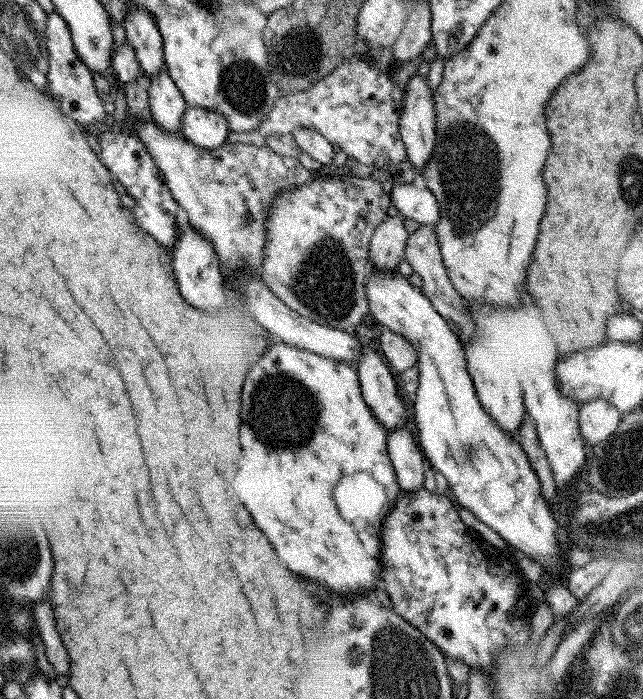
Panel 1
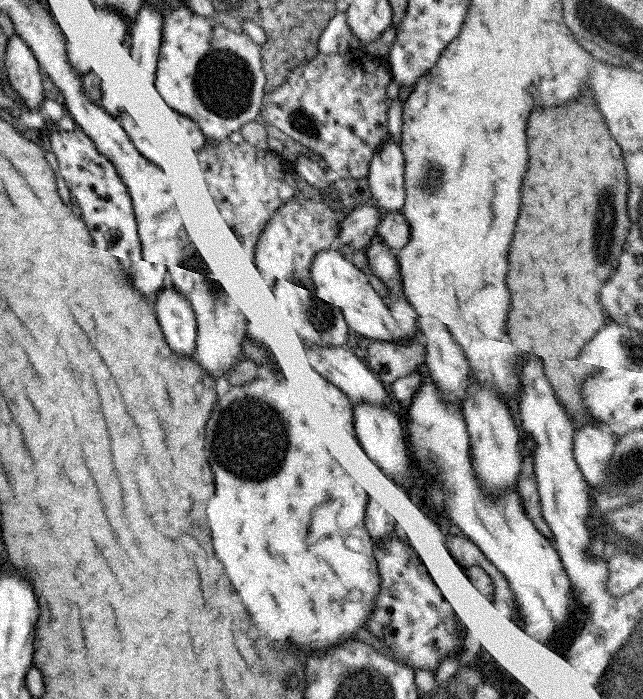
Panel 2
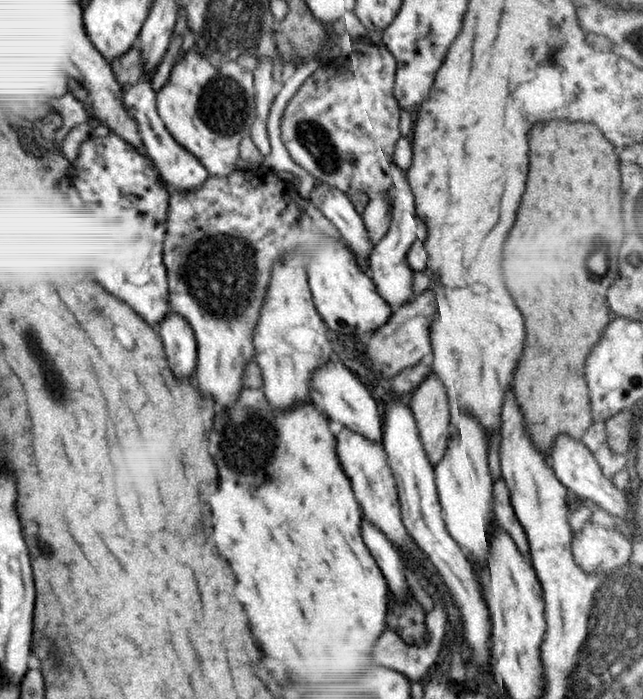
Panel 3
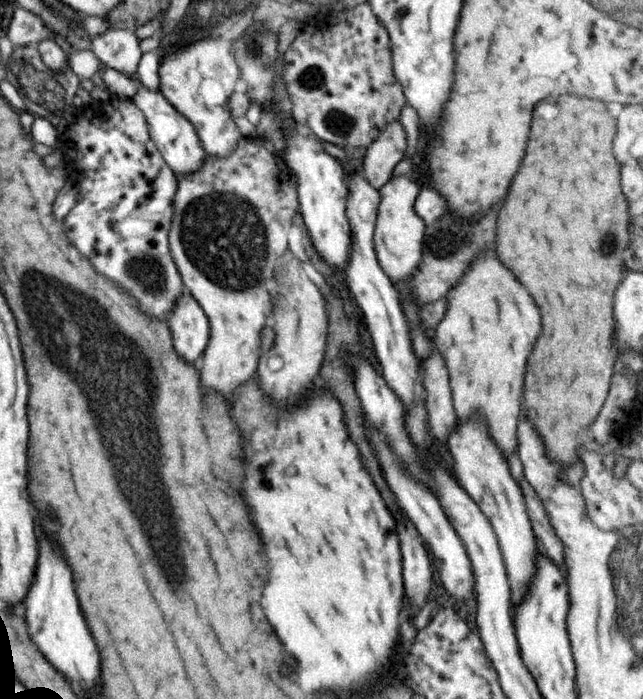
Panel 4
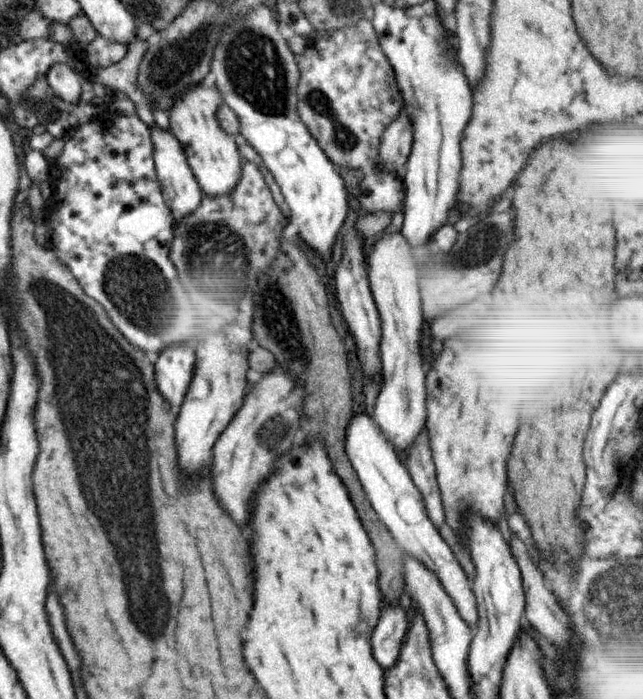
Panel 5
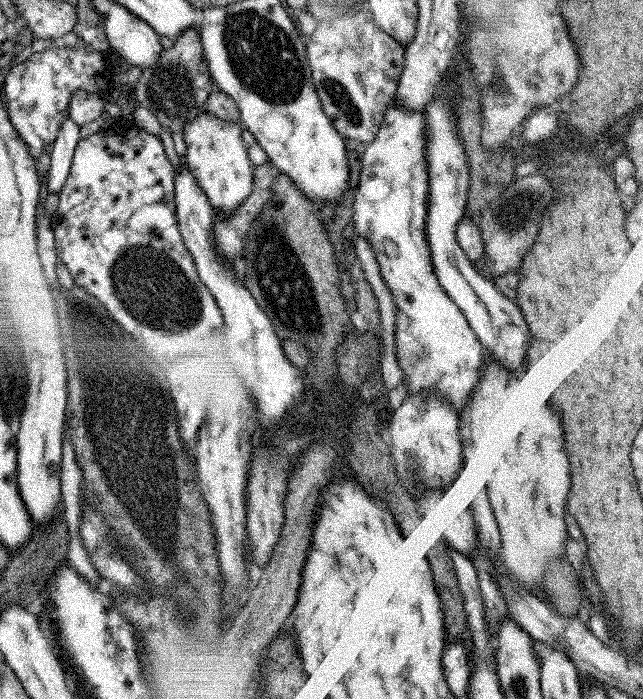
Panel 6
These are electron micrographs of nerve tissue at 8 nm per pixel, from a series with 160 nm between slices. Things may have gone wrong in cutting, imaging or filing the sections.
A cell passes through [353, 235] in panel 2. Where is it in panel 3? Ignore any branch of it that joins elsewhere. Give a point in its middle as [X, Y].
[377, 217]

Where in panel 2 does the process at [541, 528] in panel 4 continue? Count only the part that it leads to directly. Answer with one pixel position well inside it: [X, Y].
[527, 487]

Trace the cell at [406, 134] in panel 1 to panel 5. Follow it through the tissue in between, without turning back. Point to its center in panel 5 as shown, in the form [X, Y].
[400, 411]

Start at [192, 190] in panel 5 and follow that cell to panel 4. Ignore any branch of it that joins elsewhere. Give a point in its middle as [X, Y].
[175, 135]

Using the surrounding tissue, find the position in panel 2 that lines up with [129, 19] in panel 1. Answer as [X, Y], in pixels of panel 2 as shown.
[115, 11]

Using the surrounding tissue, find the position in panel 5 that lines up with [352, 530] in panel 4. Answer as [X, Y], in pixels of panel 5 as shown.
[330, 555]

